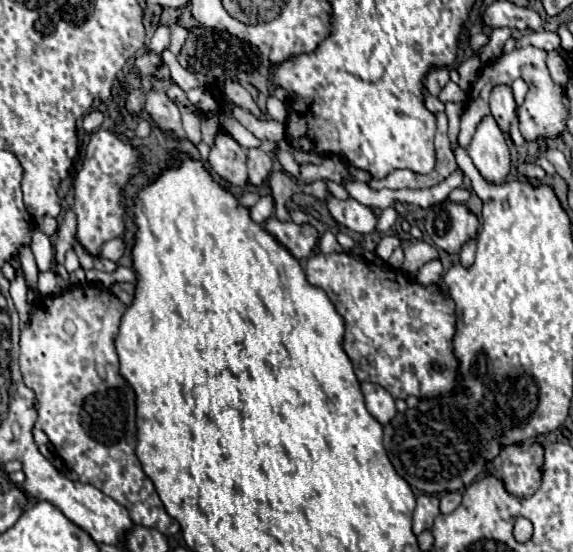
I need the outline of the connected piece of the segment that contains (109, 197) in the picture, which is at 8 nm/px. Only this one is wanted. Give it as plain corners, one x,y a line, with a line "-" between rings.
97,130
91,134
83,168
75,178
73,212
77,214
77,236
79,236
77,242
83,244
93,256
99,256
103,242
113,240
125,232
121,188
129,180
129,176
135,174
135,162
137,162
137,150
133,150
129,142
121,140
117,132

